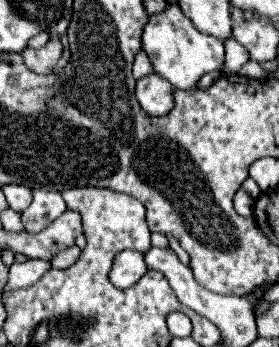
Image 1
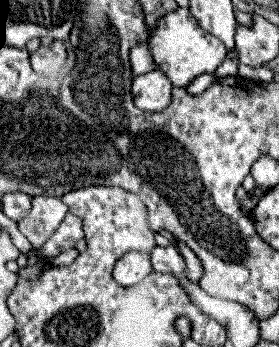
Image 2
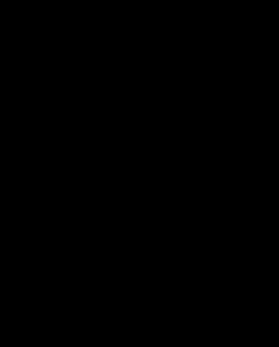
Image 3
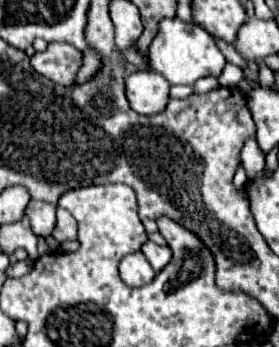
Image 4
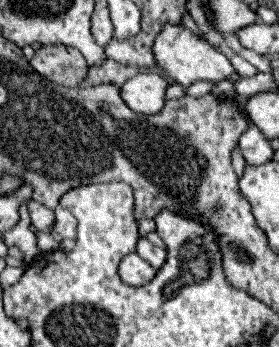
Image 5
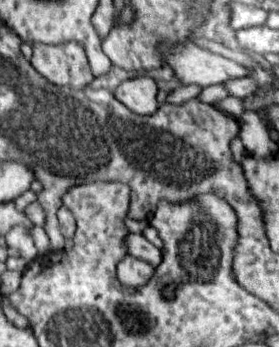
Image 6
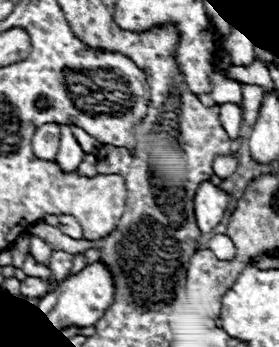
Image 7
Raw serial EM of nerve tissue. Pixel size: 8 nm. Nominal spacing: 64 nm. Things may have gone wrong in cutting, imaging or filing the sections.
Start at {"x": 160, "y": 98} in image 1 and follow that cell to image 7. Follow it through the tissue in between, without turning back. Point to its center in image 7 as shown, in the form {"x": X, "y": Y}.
{"x": 209, "y": 202}

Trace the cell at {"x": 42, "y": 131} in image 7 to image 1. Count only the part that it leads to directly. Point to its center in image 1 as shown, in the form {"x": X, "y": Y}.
{"x": 128, "y": 267}

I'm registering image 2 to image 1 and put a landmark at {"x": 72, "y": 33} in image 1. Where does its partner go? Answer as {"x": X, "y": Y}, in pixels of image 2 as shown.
{"x": 71, "y": 35}

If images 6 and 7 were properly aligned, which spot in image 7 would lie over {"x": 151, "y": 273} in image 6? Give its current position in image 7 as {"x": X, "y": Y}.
{"x": 50, "y": 126}

